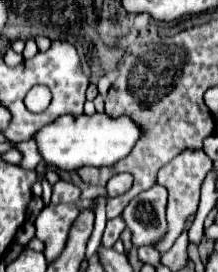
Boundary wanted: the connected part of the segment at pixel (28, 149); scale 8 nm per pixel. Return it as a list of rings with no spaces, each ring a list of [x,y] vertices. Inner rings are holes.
[[[27,140],[27,142],[19,144],[19,146],[23,146],[23,160],[19,162],[19,166],[27,168],[27,170],[37,168],[37,164],[41,162],[41,156],[39,156],[39,150],[35,148],[35,140]]]

